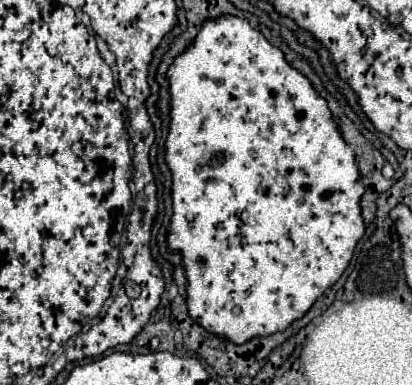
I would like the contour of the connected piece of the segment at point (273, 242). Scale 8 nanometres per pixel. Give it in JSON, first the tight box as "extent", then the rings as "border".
{"extent":[165,16,365,342],"border":[[[221,16],[217,20],[207,20],[203,26],[201,26],[201,32],[197,34],[195,42],[181,54],[175,58],[173,66],[169,68],[167,72],[167,78],[169,78],[169,92],[171,92],[171,130],[169,130],[169,136],[167,136],[167,154],[165,154],[165,160],[169,164],[169,170],[173,172],[173,190],[171,190],[171,196],[173,196],[173,218],[171,218],[171,228],[169,228],[169,236],[167,236],[167,242],[169,242],[169,248],[171,250],[181,250],[183,254],[183,264],[185,264],[185,274],[187,274],[187,304],[189,304],[189,314],[191,318],[195,320],[201,320],[201,326],[205,326],[205,330],[213,330],[213,334],[221,334],[221,336],[227,336],[231,342],[247,342],[249,338],[255,338],[255,336],[269,336],[269,334],[275,334],[275,332],[281,332],[285,330],[293,320],[301,318],[311,306],[313,302],[327,290],[331,288],[343,274],[343,270],[349,266],[349,260],[353,256],[353,248],[355,244],[359,242],[359,238],[365,234],[365,224],[363,224],[363,218],[361,218],[361,206],[359,206],[359,200],[361,200],[361,194],[365,192],[365,188],[357,182],[359,180],[359,170],[357,170],[357,164],[355,164],[355,156],[353,156],[353,150],[349,148],[349,144],[343,140],[339,128],[337,128],[337,122],[333,118],[333,114],[329,112],[327,108],[327,102],[323,98],[319,98],[319,94],[311,88],[311,82],[301,74],[297,72],[293,66],[289,66],[285,62],[285,56],[279,48],[271,46],[259,32],[255,32],[249,22],[245,18],[235,18],[235,16]]]}

